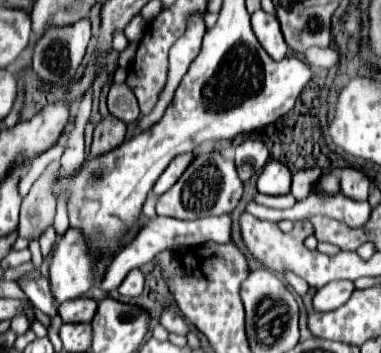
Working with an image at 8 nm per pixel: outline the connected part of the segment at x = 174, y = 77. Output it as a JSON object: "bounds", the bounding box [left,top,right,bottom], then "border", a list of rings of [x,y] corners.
{"bounds":[138,16,204,130],"border":[[[192,16],[188,20],[188,30],[186,34],[172,46],[170,50],[170,70],[168,70],[168,80],[166,80],[166,86],[164,90],[160,92],[158,96],[158,102],[156,106],[152,108],[152,112],[148,116],[142,116],[140,124],[138,124],[138,130],[144,130],[148,126],[152,126],[156,120],[162,118],[166,106],[172,102],[172,94],[174,90],[178,88],[180,80],[184,78],[188,66],[192,64],[192,60],[198,56],[200,52],[200,44],[202,44],[202,38],[204,38],[204,22],[200,16]]]}

